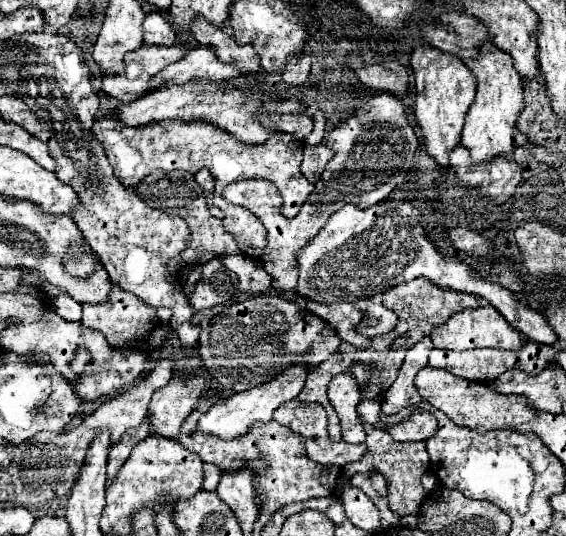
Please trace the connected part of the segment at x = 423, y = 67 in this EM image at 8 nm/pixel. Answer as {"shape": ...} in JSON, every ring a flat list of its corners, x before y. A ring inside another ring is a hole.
{"shape":[[418,47,410,55,410,65,416,77,416,111,414,113,416,113,418,127,422,131,426,153,434,157,440,167,448,167,448,155,460,143,466,111,470,109,470,103,474,103,476,77,462,63,462,59,432,47]]}

